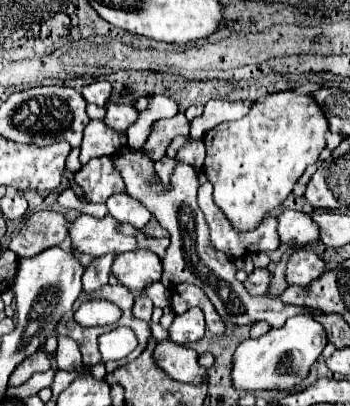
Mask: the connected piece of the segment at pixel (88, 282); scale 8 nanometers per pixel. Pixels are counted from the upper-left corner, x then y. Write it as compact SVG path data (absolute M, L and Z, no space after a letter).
M103 255L103 257L93 259L93 261L87 265L87 269L85 269L85 273L83 273L83 291L91 293L91 291L101 289L103 285L107 285L113 257L115 257L115 255Z

